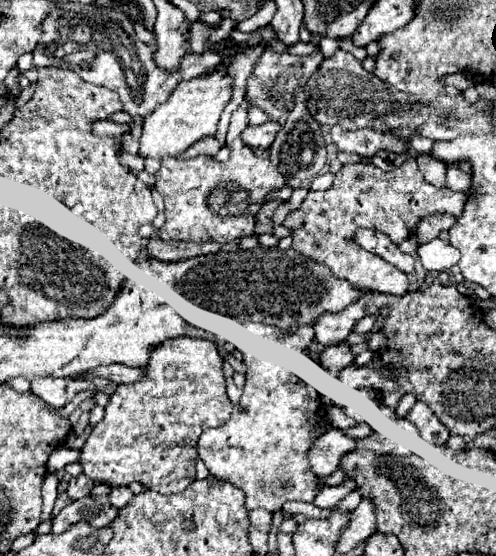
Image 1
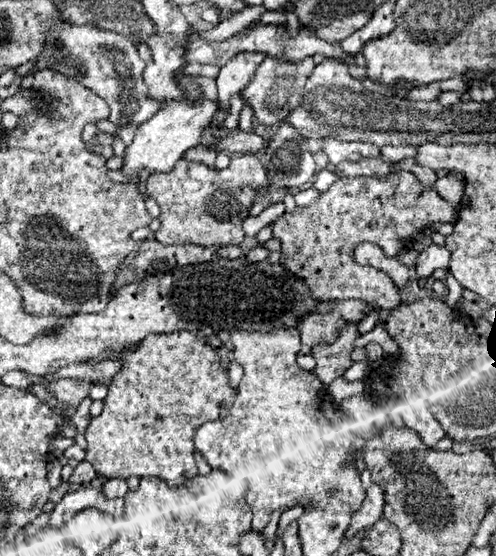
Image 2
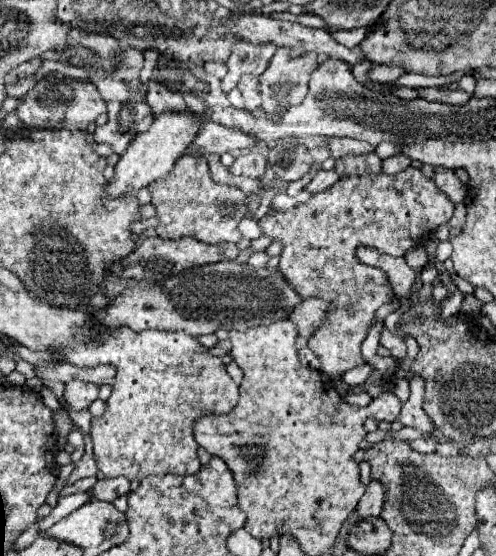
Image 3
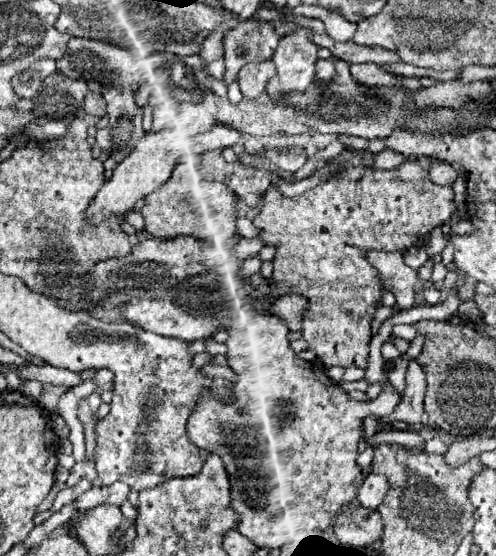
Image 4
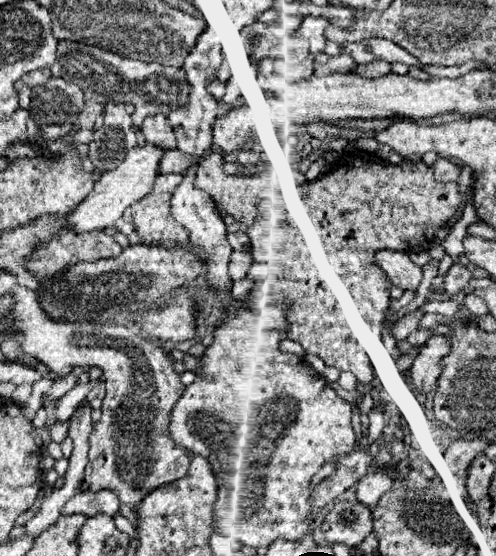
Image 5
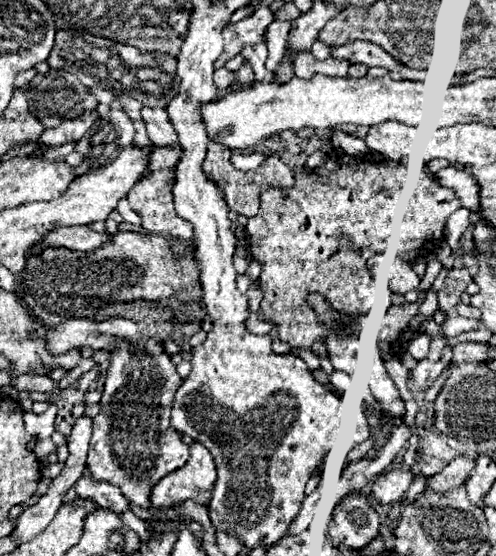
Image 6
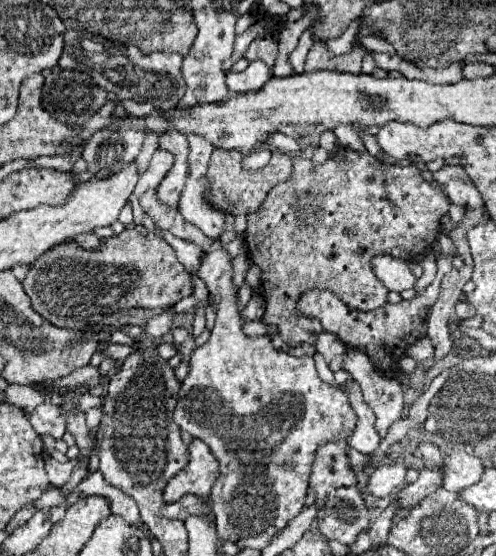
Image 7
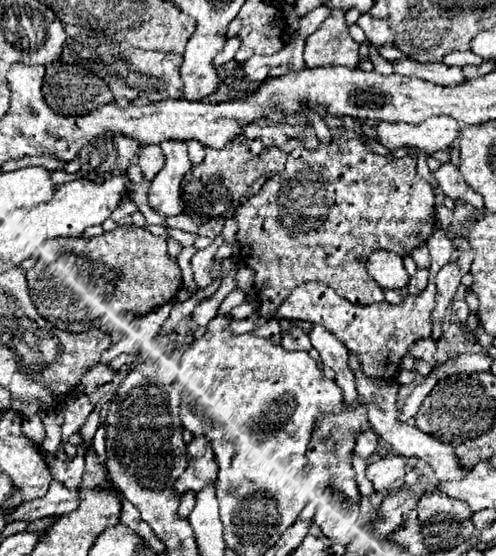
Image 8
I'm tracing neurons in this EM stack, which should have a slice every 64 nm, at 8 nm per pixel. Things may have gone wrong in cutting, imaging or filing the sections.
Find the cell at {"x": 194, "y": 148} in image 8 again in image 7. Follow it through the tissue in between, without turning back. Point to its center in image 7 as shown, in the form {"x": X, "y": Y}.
{"x": 264, "y": 414}

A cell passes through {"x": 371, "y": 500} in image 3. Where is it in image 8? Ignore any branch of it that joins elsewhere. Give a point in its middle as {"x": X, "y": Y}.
{"x": 384, "y": 474}

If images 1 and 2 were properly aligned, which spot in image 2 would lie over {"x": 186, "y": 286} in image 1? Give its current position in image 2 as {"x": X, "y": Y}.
{"x": 180, "y": 293}

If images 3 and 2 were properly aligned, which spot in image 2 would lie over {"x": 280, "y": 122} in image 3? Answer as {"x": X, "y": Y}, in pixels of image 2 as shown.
{"x": 277, "y": 124}

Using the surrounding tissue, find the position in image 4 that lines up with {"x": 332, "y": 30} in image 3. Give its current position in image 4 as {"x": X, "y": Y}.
{"x": 331, "y": 26}

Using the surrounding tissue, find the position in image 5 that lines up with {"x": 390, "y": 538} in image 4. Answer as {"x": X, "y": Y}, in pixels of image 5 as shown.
{"x": 387, "y": 539}

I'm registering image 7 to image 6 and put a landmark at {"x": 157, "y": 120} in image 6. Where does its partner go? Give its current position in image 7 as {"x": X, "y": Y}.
{"x": 165, "y": 122}

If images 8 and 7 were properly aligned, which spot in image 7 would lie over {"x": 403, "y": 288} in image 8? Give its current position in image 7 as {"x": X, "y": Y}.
{"x": 407, "y": 291}

